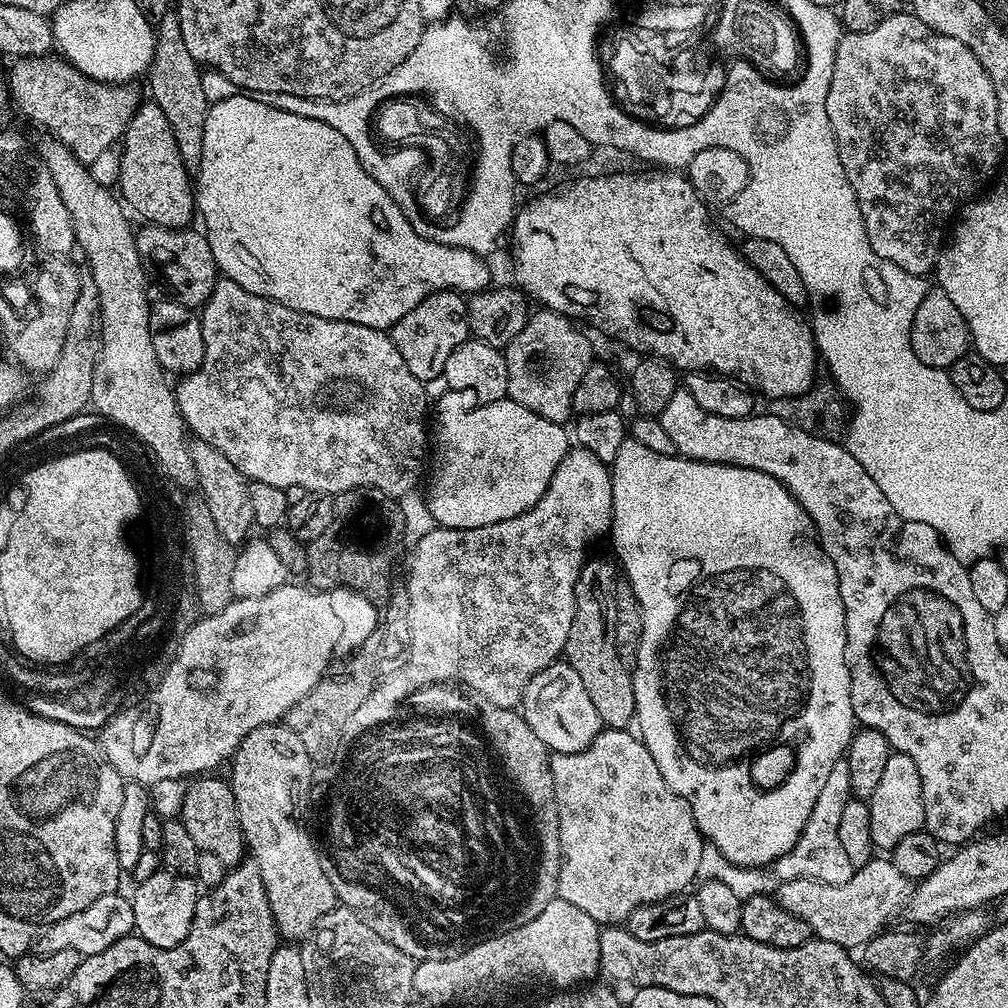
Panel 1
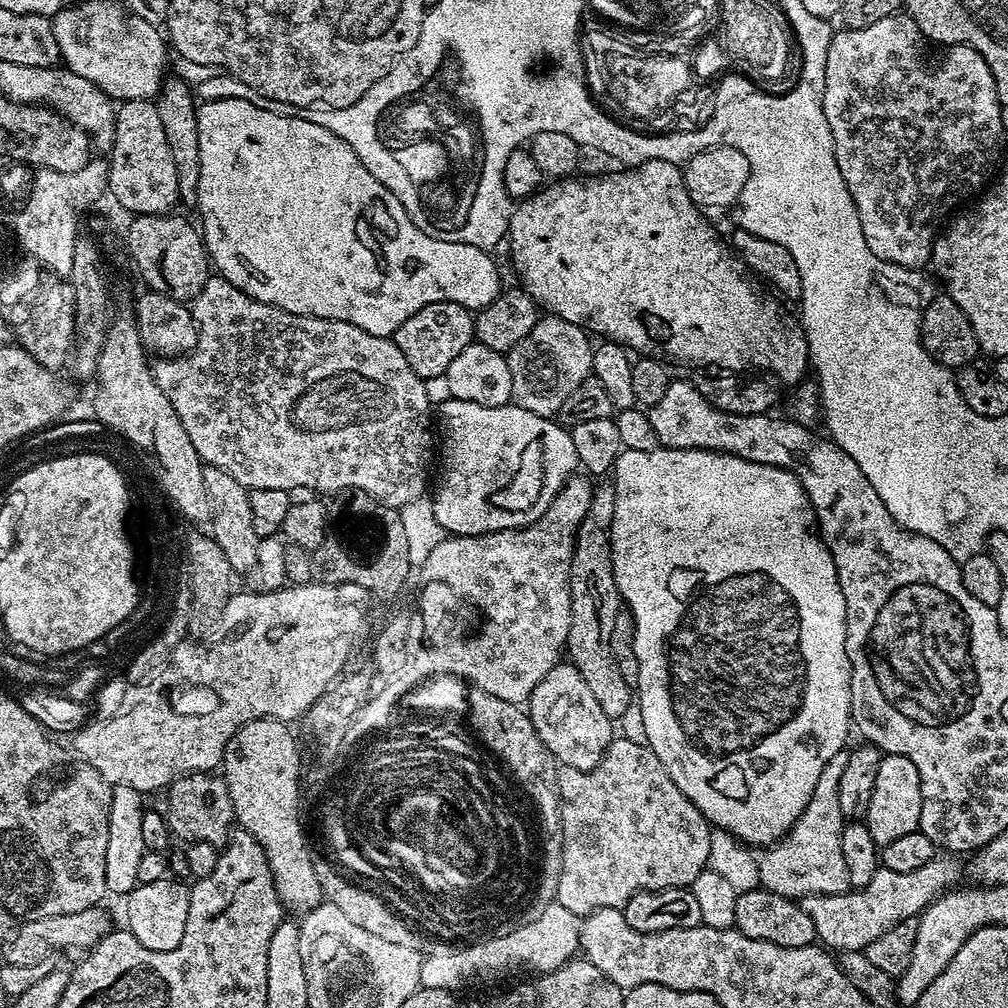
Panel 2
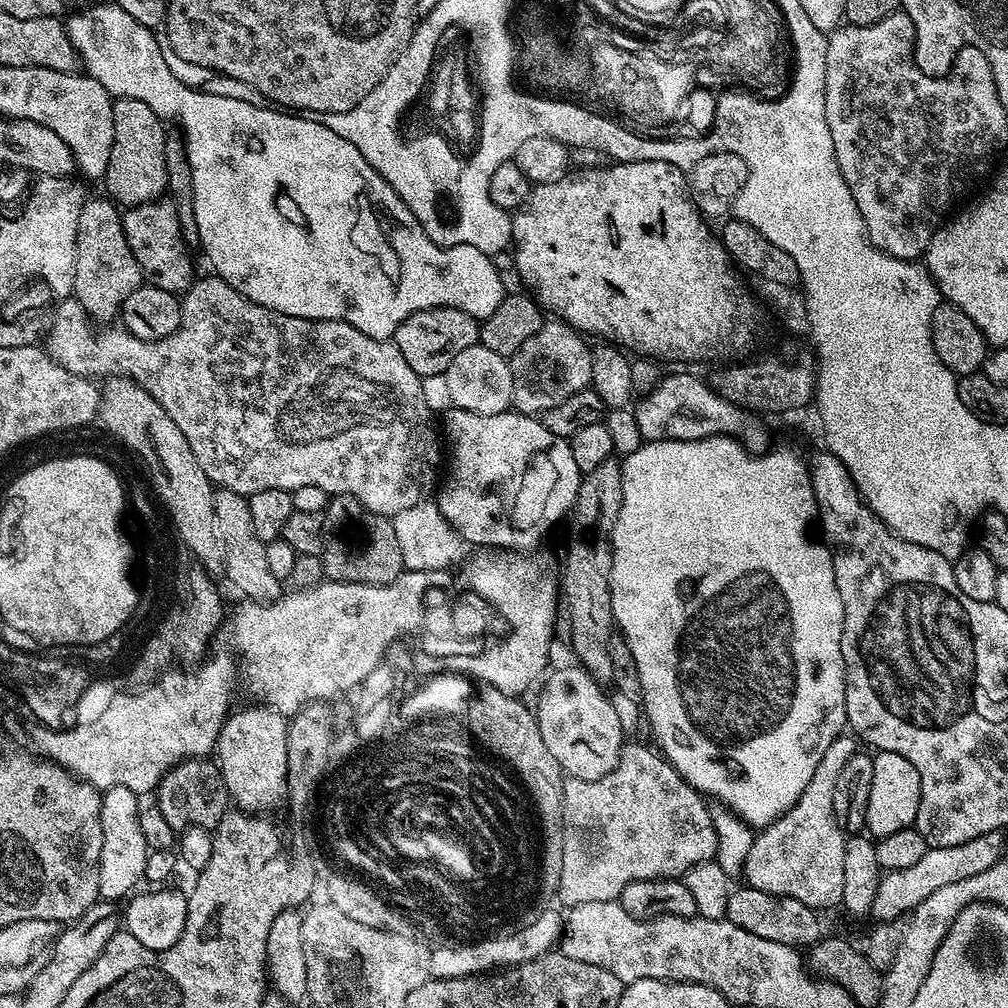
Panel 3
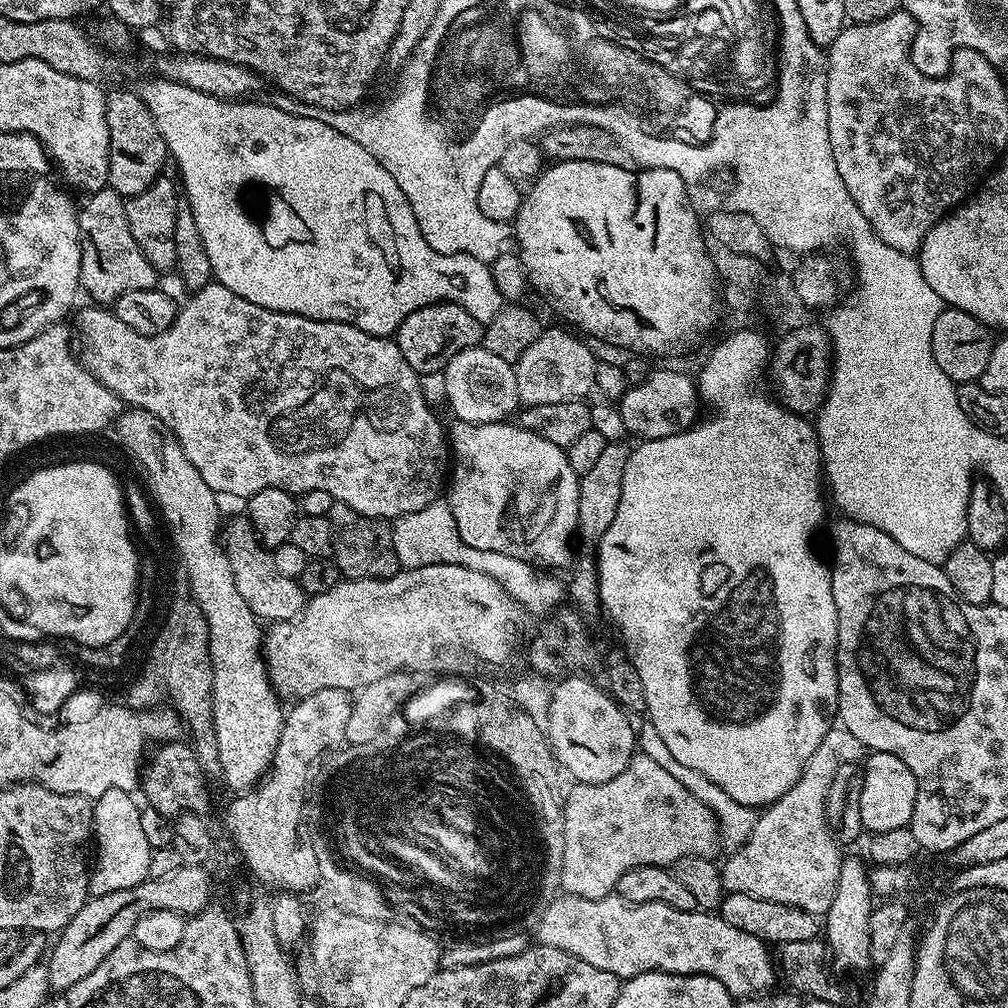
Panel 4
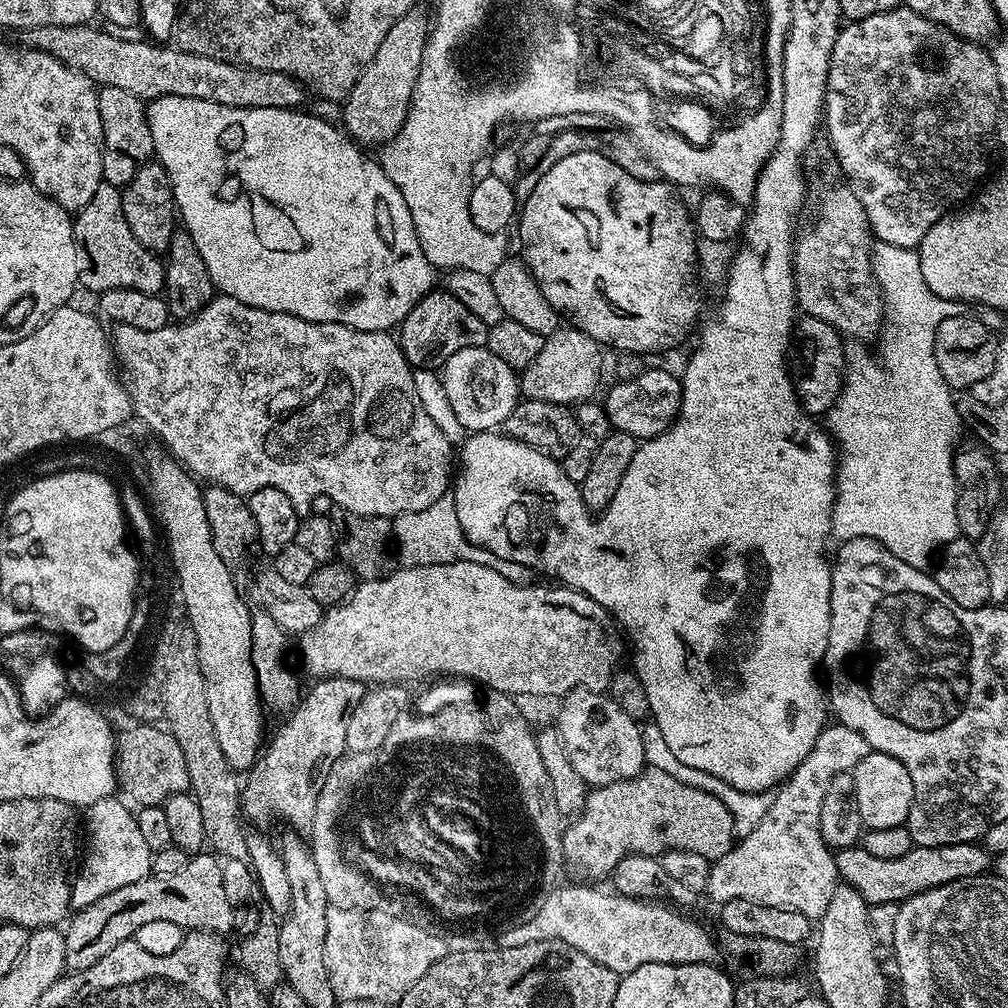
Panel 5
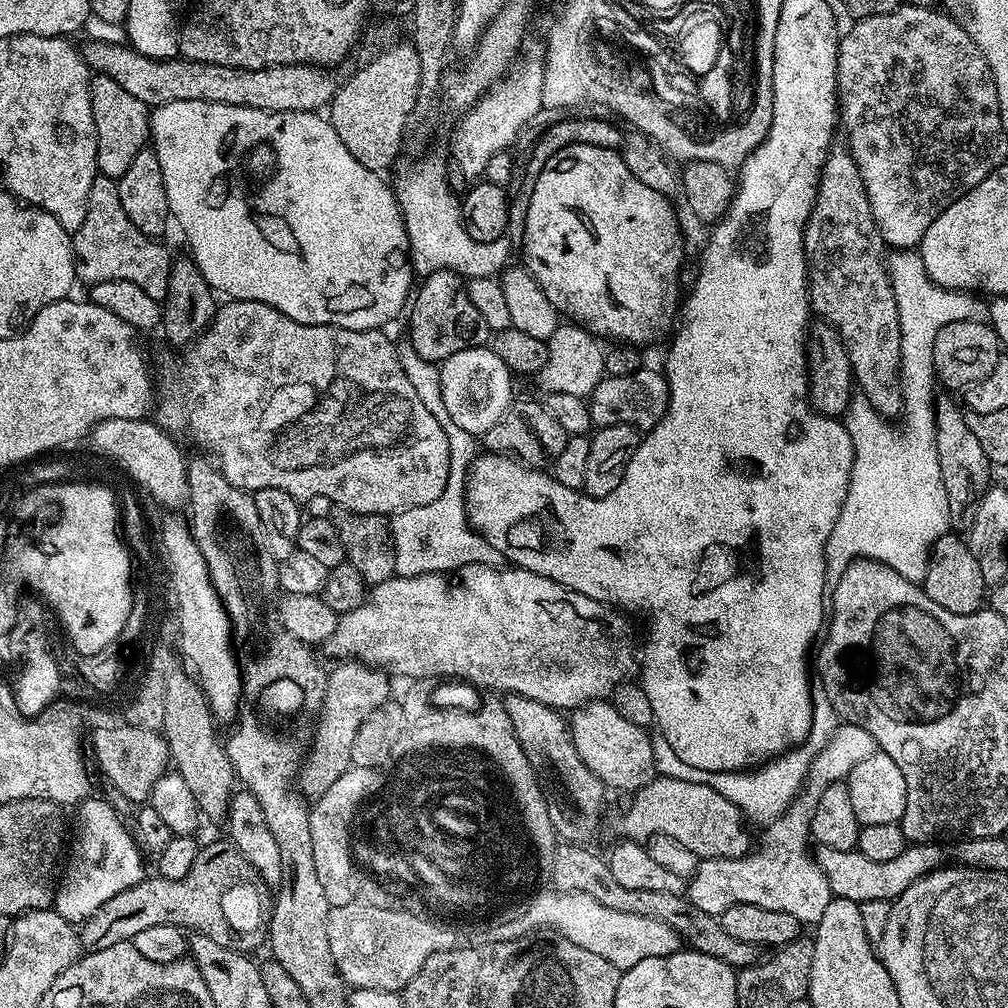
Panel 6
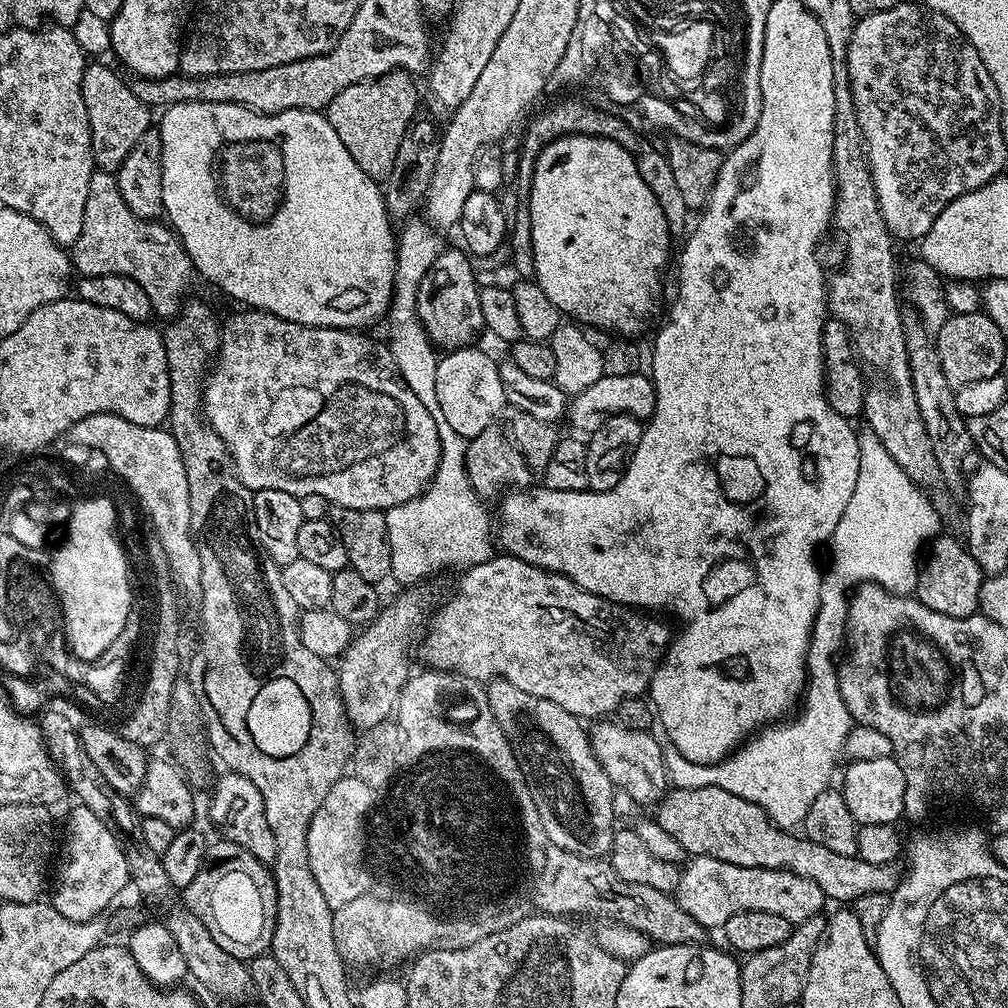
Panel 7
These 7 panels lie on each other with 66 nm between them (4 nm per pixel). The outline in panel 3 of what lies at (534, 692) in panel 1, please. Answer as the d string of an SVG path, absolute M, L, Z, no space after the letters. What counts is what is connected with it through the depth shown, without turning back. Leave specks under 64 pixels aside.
M579 666L560 668L552 677L550 676L543 681L544 689L541 690L536 704L534 703L538 730L542 730L542 742L546 742L550 754L554 754L560 769L571 779L597 780L610 774L610 770L614 770L614 766L618 766L620 752L626 743L624 724L620 721L619 710L608 701L608 696L600 689L603 687L598 681Z

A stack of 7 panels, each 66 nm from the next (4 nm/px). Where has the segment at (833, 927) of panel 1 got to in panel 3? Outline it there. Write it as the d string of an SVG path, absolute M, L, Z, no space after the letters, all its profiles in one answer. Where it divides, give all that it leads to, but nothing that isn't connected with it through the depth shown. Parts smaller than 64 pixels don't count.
M1003 831L982 834L970 842L962 842L962 846L949 848L929 848L918 861L918 866L910 866L910 870L894 870L884 872L880 877L878 894L872 903L871 915L880 922L896 922L907 917L934 890L942 890L942 886L950 886L950 882L962 882L962 878L974 878L974 874L982 874L982 870L990 870L1000 859L1005 857Z

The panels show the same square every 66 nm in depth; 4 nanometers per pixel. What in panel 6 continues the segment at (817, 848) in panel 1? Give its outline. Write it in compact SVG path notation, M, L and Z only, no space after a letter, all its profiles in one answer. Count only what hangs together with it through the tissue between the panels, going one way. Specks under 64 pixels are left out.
M837 723L832 737L813 755L800 795L779 818L763 829L764 837L742 858L718 858L701 860L700 866L686 884L686 896L694 907L706 914L719 917L730 906L749 904L766 906L766 910L782 910L798 918L801 925L815 926L822 918L826 906L830 906L833 894L826 874L816 865L816 857L810 851L810 822L814 818L814 806L822 798L822 790L835 780L847 781L850 770L859 766L877 751L874 734L857 724Z

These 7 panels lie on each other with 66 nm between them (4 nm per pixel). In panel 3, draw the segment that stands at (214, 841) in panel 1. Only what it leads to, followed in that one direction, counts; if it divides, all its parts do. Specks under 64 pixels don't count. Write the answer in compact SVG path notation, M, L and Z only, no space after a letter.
M208 758L184 760L181 764L169 768L168 773L160 779L160 785L156 787L154 799L155 807L162 810L166 822L170 822L170 826L177 830L189 826L215 829L218 821L230 811L226 782L219 767Z

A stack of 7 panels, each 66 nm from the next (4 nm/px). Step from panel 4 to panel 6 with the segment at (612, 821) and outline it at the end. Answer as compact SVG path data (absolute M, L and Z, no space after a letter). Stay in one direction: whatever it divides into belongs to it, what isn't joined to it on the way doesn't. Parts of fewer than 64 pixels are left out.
M660 774L650 781L645 788L640 788L631 797L632 805L624 812L620 824L624 827L623 835L629 840L647 842L653 836L669 836L674 842L682 842L686 850L694 850L701 860L717 860L718 858L742 858L754 844L754 836L747 832L744 813L730 798L722 798L718 790L710 786L702 786L702 782L682 782L680 777L670 778Z

